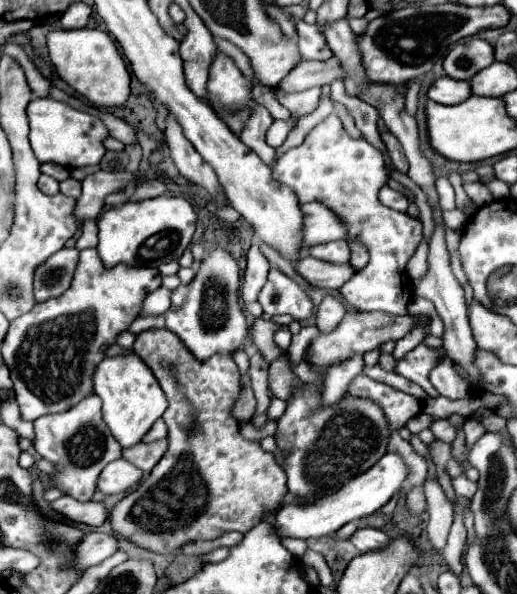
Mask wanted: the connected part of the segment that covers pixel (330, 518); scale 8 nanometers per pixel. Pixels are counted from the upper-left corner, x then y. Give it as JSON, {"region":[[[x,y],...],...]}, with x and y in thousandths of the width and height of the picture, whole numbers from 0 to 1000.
{"region":[[[747,763],[720,790],[708,796],[669,810],[650,830],[627,833],[623,840],[600,847],[600,850],[549,850],[534,860],[534,897],[542,904],[627,904],[650,897],[662,884],[673,877],[712,870],[727,864],[735,854],[743,854],[774,823],[781,806],[789,803],[789,783],[770,763]]]}

